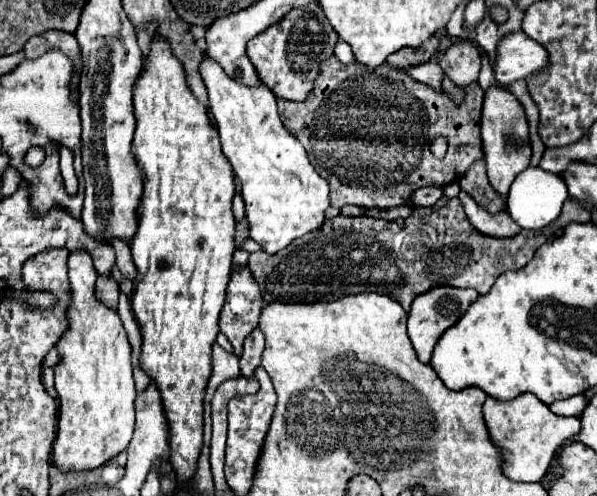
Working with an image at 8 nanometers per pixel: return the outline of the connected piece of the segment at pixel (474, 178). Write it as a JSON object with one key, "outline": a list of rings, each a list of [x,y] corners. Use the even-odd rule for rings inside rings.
{"outline":[[[477,160],[469,166],[465,176],[459,180],[459,188],[467,192],[479,206],[487,208],[489,212],[499,212],[505,208],[505,196],[501,196],[493,186],[489,184],[487,170],[485,170],[485,160]]]}

